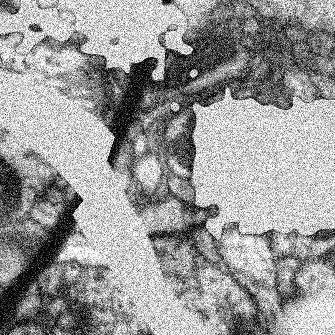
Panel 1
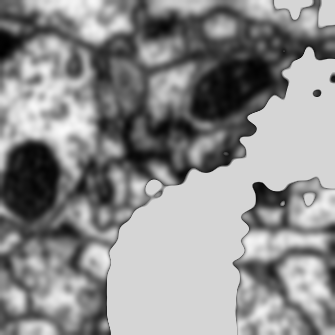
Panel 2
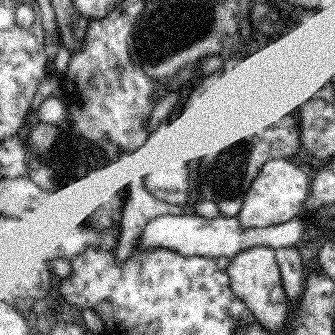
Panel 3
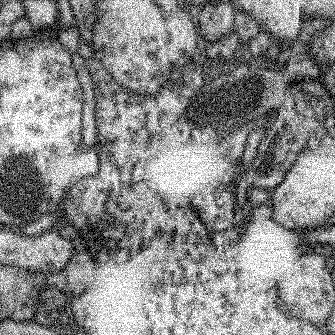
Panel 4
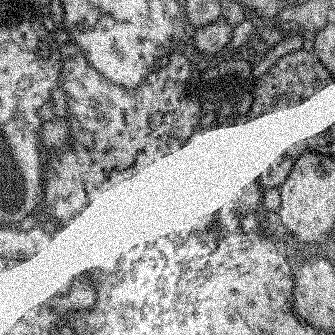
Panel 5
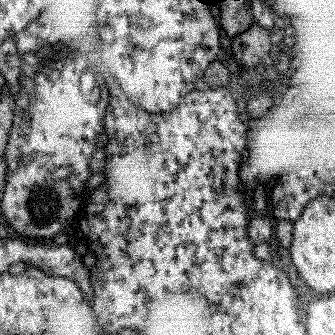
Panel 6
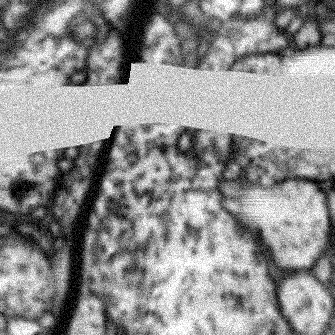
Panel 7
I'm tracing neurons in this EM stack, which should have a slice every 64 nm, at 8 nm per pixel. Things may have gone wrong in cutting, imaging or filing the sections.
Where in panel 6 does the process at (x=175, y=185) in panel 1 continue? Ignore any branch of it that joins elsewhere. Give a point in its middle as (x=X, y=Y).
(x=284, y=230)

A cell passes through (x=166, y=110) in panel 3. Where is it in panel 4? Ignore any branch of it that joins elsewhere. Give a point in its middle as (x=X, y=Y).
(x=233, y=148)

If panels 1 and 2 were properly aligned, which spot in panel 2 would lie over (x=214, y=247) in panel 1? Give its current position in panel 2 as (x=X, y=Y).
(x=263, y=271)

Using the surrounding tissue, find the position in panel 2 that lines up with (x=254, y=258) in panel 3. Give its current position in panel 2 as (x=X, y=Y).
(x=306, y=267)

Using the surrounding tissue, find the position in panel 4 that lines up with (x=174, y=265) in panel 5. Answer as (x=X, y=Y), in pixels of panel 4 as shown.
(x=171, y=246)

